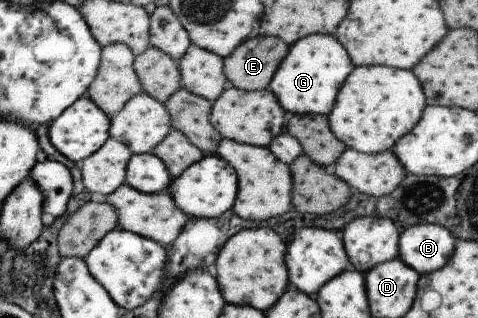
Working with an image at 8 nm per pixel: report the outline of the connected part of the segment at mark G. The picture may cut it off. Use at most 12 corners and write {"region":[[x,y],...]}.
{"region":[[337,38],[291,46],[270,89],[290,115],[328,115],[353,68]]}

